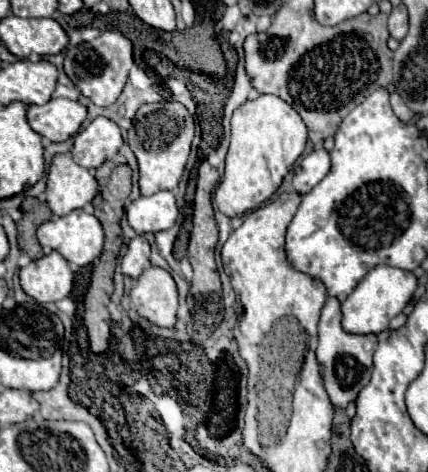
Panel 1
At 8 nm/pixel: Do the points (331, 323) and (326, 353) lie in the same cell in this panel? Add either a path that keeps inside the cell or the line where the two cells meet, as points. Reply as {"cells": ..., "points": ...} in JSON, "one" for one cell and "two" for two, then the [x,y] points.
{"cells":"one","points":[[331,338]]}

